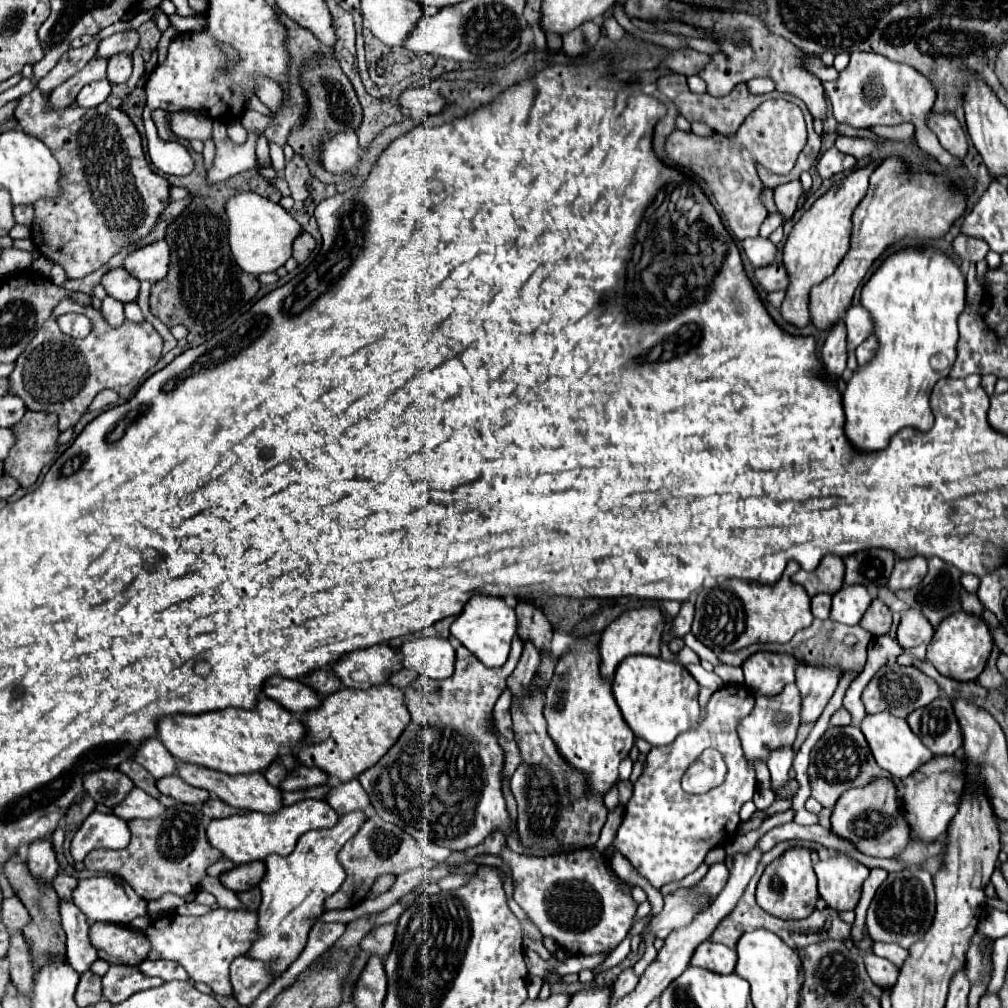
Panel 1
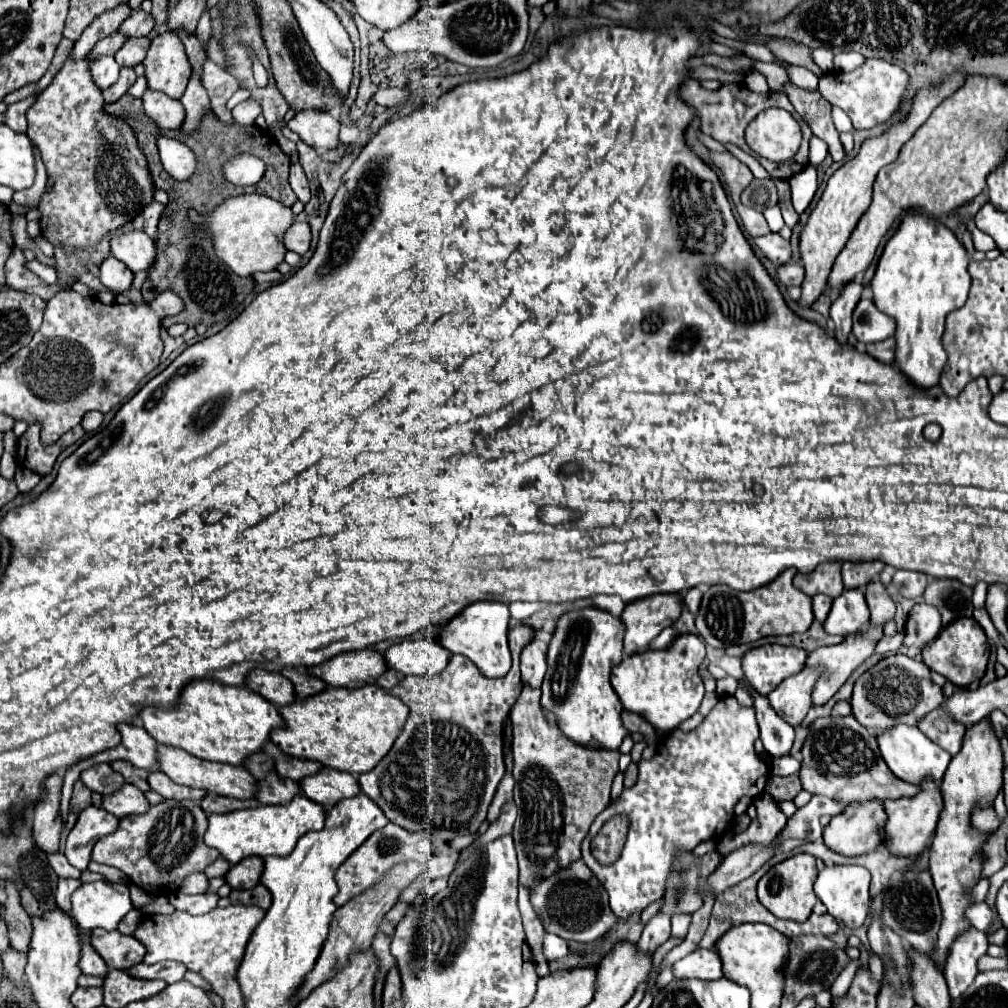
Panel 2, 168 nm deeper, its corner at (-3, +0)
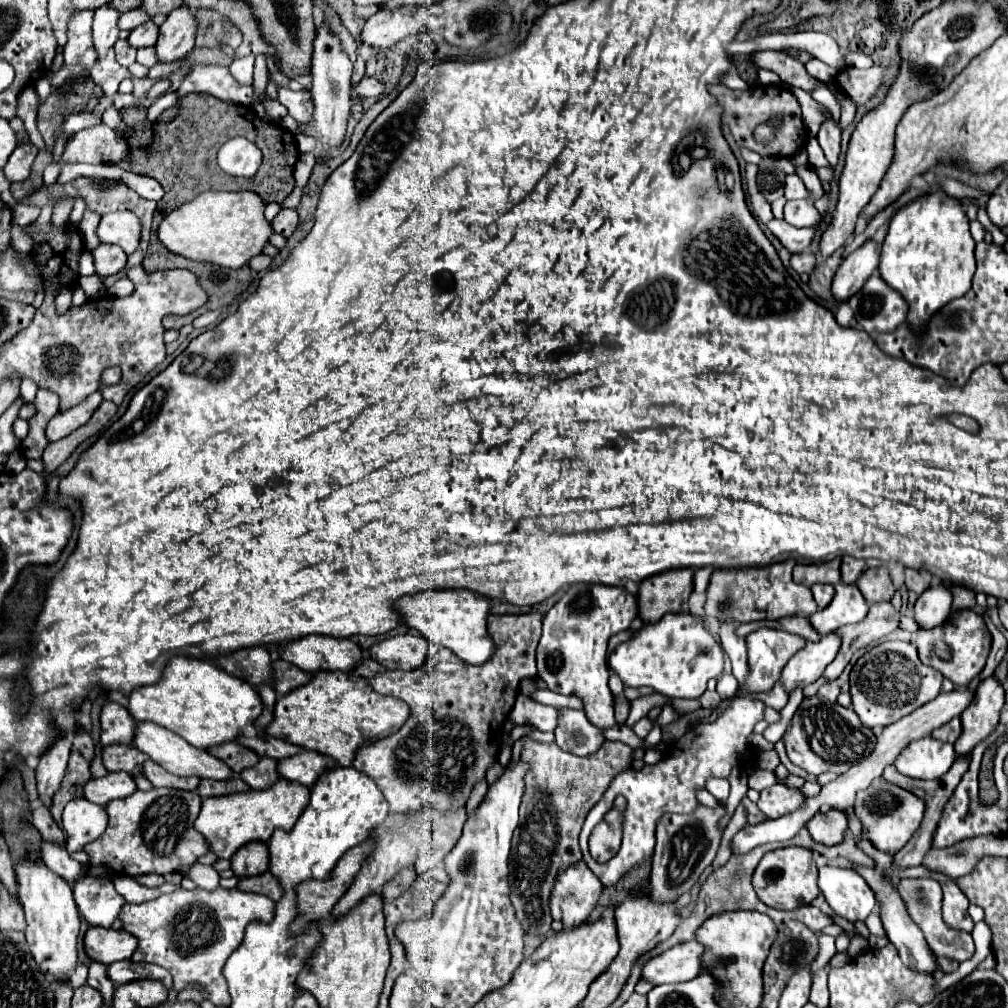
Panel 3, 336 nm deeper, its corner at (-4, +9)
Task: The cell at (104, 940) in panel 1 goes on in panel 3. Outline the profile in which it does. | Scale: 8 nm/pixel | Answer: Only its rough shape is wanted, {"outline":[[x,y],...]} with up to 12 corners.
{"outline":[[90,926],[86,954],[102,964],[128,960],[138,940]]}

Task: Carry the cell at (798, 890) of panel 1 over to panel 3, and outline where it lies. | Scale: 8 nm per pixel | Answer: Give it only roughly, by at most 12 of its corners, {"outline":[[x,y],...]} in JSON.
{"outline":[[812,850],[768,852],[754,872],[758,898],[776,910],[820,894]]}

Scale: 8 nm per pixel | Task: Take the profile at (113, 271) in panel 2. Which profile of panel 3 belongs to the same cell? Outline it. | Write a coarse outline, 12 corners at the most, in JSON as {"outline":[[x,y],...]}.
{"outline":[[100,244],[94,254],[96,274],[118,274],[126,254],[118,246]]}

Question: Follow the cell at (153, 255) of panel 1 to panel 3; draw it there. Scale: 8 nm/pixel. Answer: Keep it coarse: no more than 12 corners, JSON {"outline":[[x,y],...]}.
{"outline":[[134,212],[102,216],[98,238],[132,254],[142,224]]}

